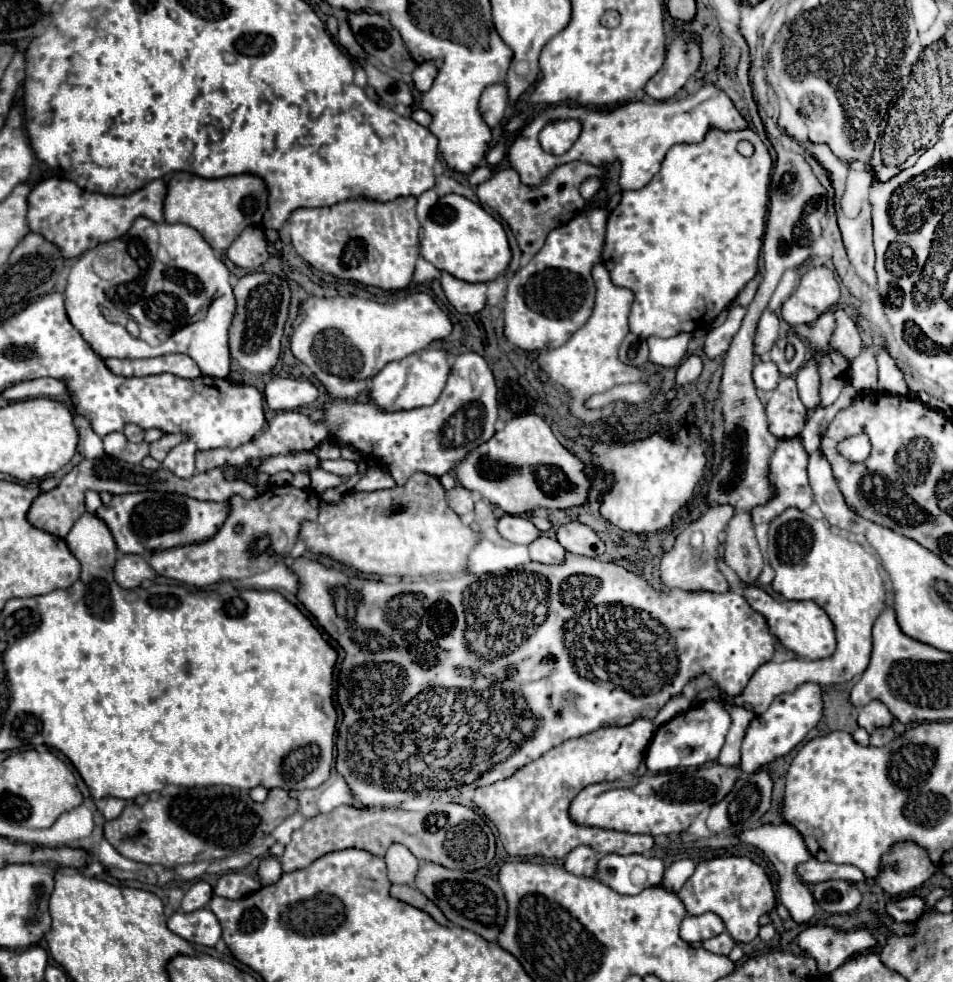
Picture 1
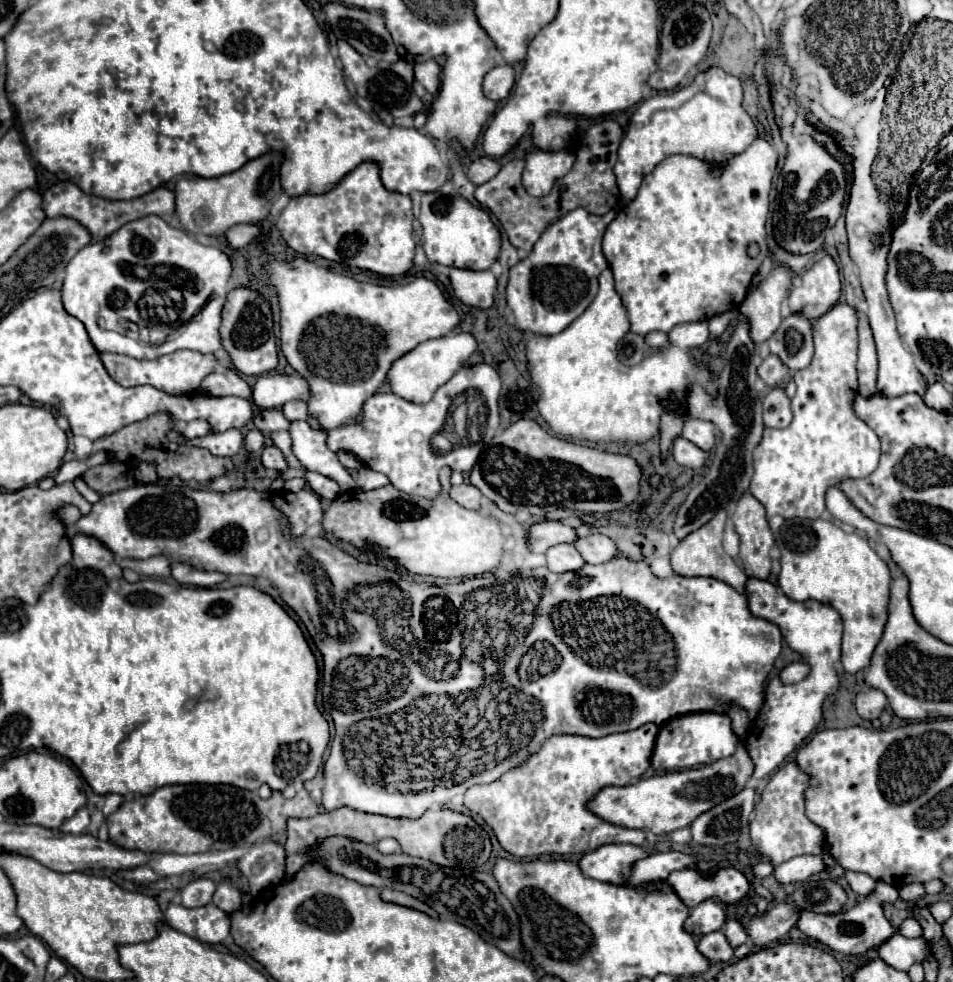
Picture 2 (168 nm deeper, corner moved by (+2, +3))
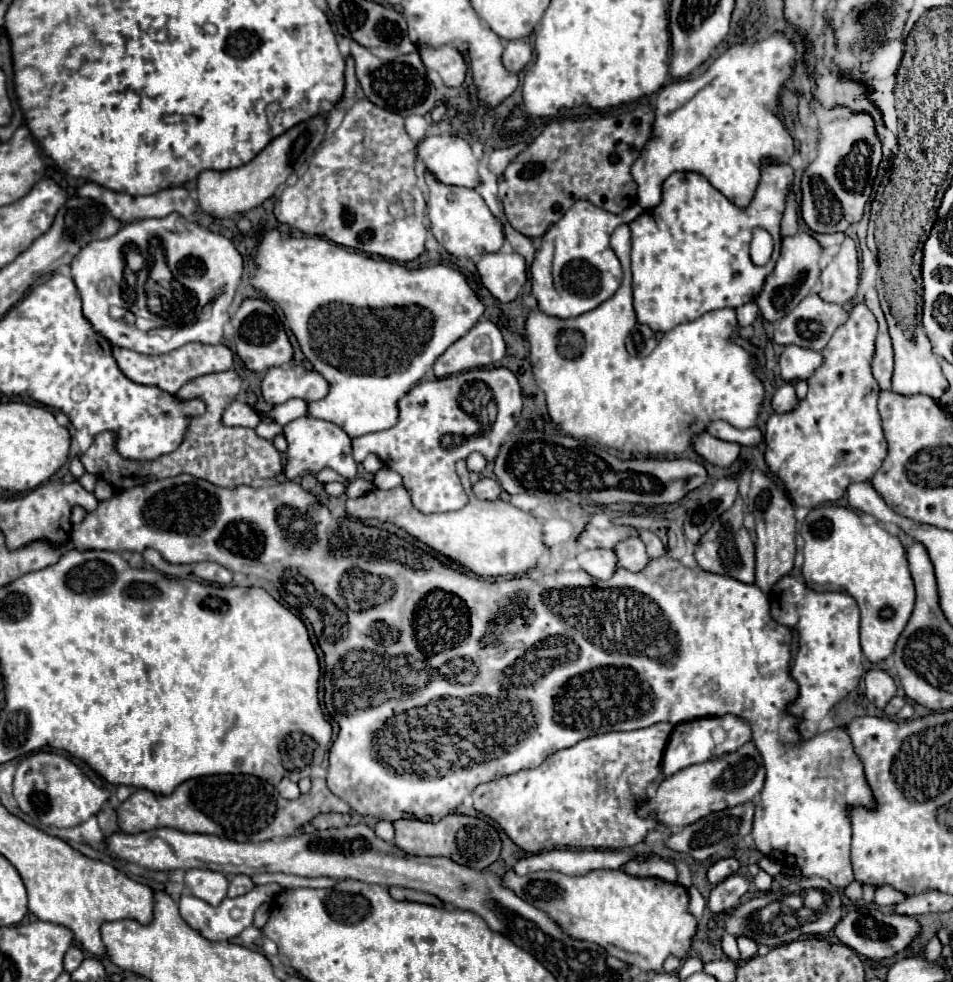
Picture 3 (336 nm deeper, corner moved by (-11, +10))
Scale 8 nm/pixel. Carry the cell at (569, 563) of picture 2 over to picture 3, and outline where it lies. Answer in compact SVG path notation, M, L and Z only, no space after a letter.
M580 549L576 561L588 575L596 579L610 579L614 569L618 567L614 551L608 549Z

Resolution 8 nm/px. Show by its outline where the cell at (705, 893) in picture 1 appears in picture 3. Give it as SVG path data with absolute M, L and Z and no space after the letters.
M738 937L738 947L740 947L740 955L742 959L750 959L756 955L758 951L758 943L750 937Z

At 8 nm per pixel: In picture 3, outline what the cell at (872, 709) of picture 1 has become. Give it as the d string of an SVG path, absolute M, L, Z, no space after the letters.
M872 669L866 673L864 677L864 683L866 683L866 697L880 709L886 707L886 703L896 695L896 683L894 679L886 673L886 671L880 671L880 669Z

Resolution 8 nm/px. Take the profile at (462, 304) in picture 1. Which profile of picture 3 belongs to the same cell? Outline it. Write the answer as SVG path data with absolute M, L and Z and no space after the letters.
M490 253L476 261L482 285L500 301L510 303L526 281L526 263L518 253Z

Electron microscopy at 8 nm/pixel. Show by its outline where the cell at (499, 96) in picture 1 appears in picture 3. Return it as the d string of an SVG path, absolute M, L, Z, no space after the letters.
M508 41L506 43L502 63L510 73L518 75L530 63L530 59L532 59L532 47L526 41Z

